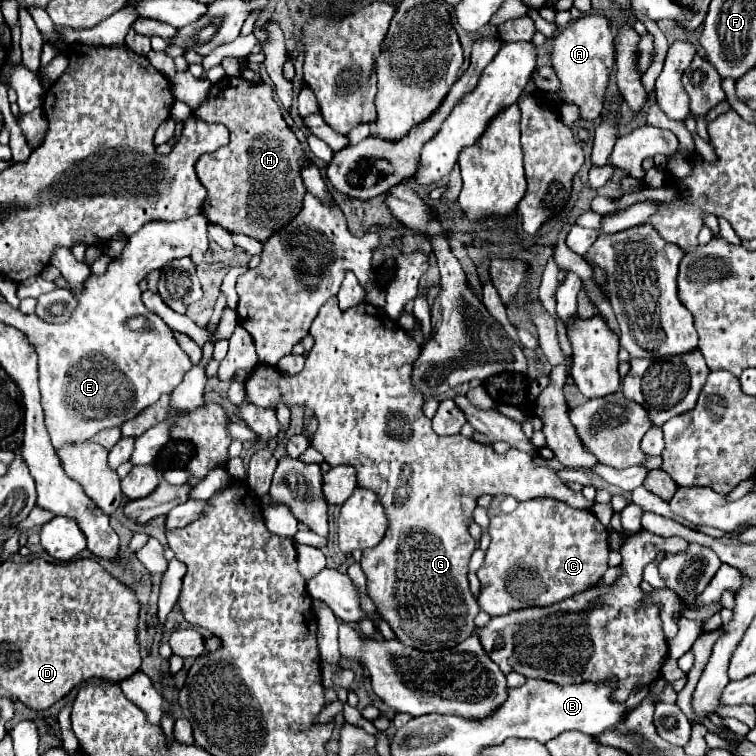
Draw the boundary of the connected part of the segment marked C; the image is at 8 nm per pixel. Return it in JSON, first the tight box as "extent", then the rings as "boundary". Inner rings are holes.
{"extent":[477,498,609,616],"boundary":[[[537,498],[537,500],[529,500],[529,502],[519,502],[519,508],[511,514],[497,514],[491,518],[491,524],[487,528],[489,536],[491,536],[491,544],[489,544],[489,550],[487,550],[487,556],[485,556],[485,562],[483,566],[477,570],[477,578],[481,582],[481,594],[479,594],[479,608],[483,612],[487,612],[489,616],[505,616],[507,612],[511,610],[519,610],[519,608],[529,608],[529,606],[551,606],[551,604],[557,604],[569,596],[573,596],[575,592],[581,592],[585,588],[591,588],[599,582],[599,578],[603,576],[603,572],[607,570],[607,552],[609,552],[609,532],[607,528],[595,518],[595,514],[591,510],[577,510],[577,508],[571,508],[563,502],[557,502],[553,498]],[[525,572],[529,576],[537,576],[537,580],[541,580],[545,584],[545,592],[543,594],[525,594],[525,588],[527,588],[527,580],[525,580]]]}

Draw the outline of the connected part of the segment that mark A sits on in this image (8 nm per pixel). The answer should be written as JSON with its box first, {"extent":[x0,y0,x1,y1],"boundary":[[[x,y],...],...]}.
{"extent":[551,14,615,120],"boundary":[[[585,14],[581,20],[571,22],[555,40],[553,40],[553,50],[551,50],[551,66],[555,74],[561,80],[565,100],[575,102],[581,108],[581,120],[595,120],[603,112],[603,100],[605,100],[605,86],[607,78],[613,70],[615,56],[613,56],[613,26],[611,20],[605,14]]]}

